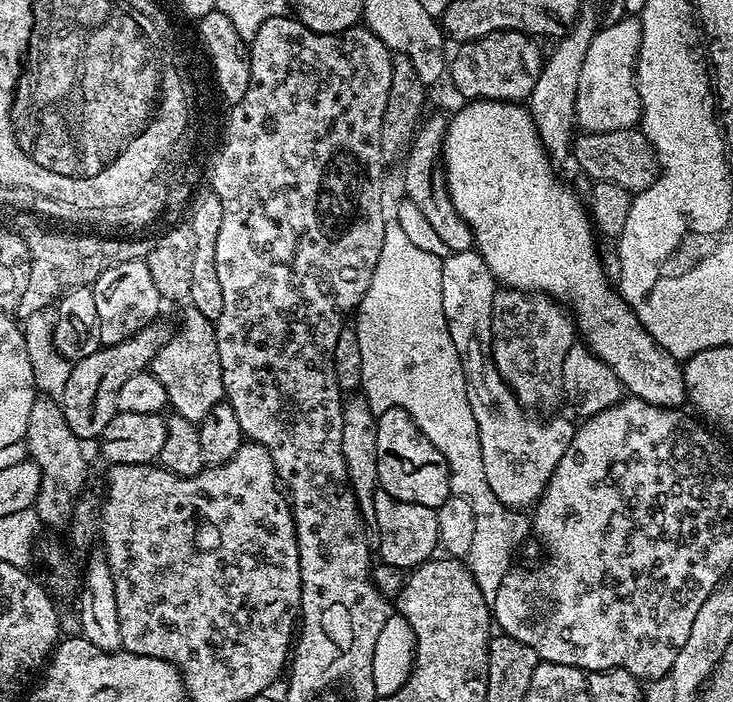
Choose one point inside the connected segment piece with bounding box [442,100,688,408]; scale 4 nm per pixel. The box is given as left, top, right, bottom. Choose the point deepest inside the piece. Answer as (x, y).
(534, 234)

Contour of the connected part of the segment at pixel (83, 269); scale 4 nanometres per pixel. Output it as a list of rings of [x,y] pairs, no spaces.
[[[40,228],[23,229],[26,250],[30,254],[30,278],[20,295],[15,315],[32,316],[44,307],[55,305],[59,297],[72,288],[87,288],[110,266],[118,262],[143,260],[148,255],[149,241],[107,240],[104,236],[67,236],[64,232],[43,232]]]

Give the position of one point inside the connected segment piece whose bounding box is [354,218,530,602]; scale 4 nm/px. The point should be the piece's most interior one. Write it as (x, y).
(408, 359)

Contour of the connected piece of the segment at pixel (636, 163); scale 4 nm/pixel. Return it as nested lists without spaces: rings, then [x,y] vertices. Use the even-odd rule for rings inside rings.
[[[639,127],[577,135],[574,140],[574,160],[580,163],[589,181],[614,182],[633,194],[647,190],[660,175],[660,160],[656,150]]]

